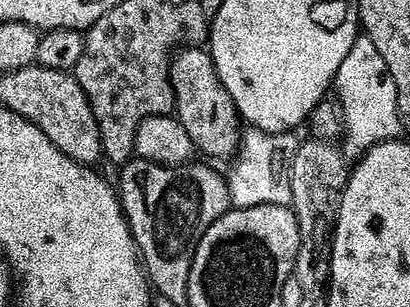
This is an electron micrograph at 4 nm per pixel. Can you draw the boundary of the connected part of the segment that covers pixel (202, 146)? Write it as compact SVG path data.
M188 44L175 51L171 59L171 87L175 93L174 117L189 132L196 151L211 158L227 158L239 149L241 119L239 109L233 104L233 96L221 84L211 55L202 45Z

